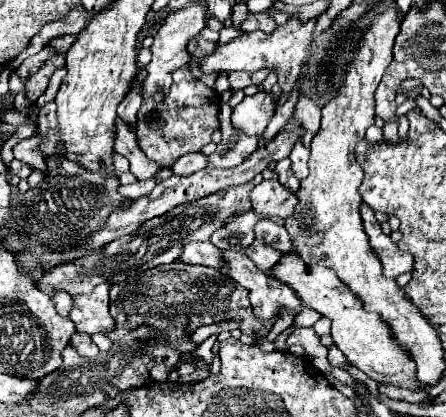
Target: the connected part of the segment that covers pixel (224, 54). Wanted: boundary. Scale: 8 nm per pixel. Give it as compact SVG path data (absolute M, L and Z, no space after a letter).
M289 18L289 22L285 26L277 26L275 32L265 34L261 30L257 32L249 32L243 34L241 38L217 46L215 52L211 52L209 56L205 56L197 66L203 74L213 74L213 72L235 72L235 70L245 70L245 72L257 72L257 70L275 70L277 72L277 82L283 88L285 96L289 96L293 92L293 84L301 72L301 64L307 58L307 48L309 48L309 40L313 36L315 30L315 20L309 20L307 24L301 24L295 18Z

